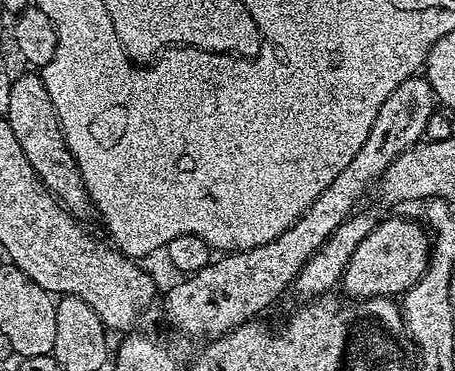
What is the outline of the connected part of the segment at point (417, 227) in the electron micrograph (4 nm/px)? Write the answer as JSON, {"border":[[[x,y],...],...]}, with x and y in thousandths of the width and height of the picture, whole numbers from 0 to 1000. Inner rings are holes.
{"border":[[[859,582],[853,593],[835,590],[826,601],[822,620],[793,652],[793,663],[776,674],[776,695],[767,695],[763,722],[754,733],[749,776],[763,784],[765,801],[785,809],[822,798],[877,803],[899,782],[899,771],[916,760],[916,749],[925,749],[947,693],[947,642],[936,612],[919,590],[912,593],[892,593],[886,582]]]}

